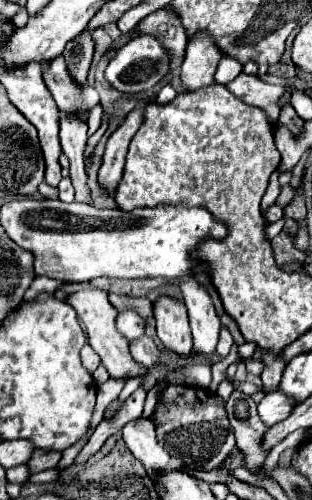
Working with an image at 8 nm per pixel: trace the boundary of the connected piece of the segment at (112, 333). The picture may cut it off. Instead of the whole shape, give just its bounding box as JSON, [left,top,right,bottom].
[66,288,146,378]

